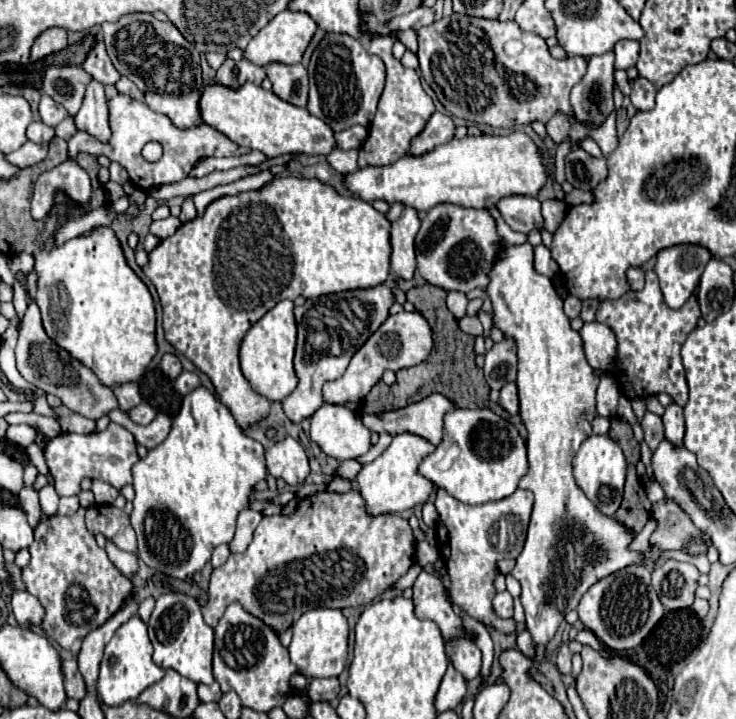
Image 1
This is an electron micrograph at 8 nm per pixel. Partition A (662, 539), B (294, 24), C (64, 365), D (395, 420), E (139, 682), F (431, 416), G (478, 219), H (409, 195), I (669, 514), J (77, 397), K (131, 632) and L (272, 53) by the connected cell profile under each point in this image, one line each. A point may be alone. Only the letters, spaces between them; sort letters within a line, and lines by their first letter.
A I
B L
C J
D F
E K
G
H

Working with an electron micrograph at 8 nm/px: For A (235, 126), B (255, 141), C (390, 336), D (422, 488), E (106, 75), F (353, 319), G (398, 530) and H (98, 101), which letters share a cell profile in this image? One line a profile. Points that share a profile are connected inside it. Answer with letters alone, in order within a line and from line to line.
A B
C
D
E
F
G
H

